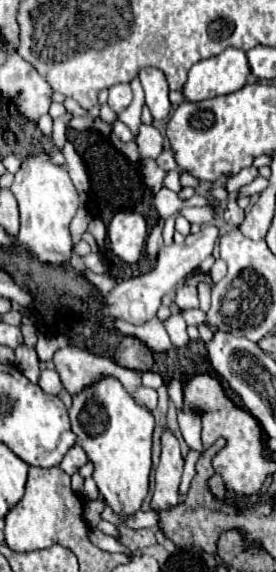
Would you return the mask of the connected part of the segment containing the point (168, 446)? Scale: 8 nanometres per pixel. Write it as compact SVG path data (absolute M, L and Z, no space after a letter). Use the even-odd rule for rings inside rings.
M169 431L163 433L161 443L161 463L155 473L155 491L151 497L151 509L155 511L171 509L179 503L179 483L185 465L185 459L179 451L179 443Z

